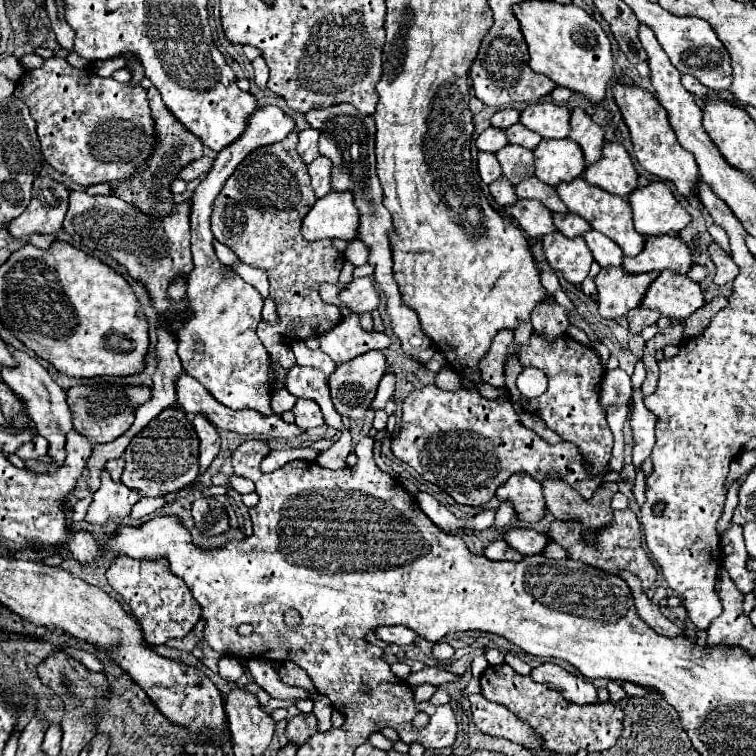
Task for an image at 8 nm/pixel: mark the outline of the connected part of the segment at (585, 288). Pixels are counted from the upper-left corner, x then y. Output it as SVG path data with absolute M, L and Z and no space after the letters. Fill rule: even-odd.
M592 263L592 269L590 269L588 277L586 277L586 279L584 279L584 283L580 285L580 287L582 287L582 293L584 293L584 295L588 295L588 297L596 297L596 285L594 285L596 269L598 269L598 265L596 265L596 263Z

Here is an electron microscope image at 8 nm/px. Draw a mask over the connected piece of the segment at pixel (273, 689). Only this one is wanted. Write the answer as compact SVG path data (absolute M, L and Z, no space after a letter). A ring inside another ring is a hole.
M252 659L248 661L248 671L252 675L252 679L270 695L276 699L312 699L312 695L306 689L300 687L292 687L280 681L278 673L272 669L270 661L258 661Z

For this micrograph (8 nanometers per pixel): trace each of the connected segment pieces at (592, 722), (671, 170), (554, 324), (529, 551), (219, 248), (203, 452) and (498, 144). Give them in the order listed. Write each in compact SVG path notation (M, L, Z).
M506 663L488 667L482 677L482 695L490 701L496 701L516 713L520 719L528 721L532 729L542 735L546 747L556 753L570 753L574 755L578 749L604 751L610 749L618 737L622 735L622 719L624 711L612 703L590 703L590 705L576 705L566 701L556 689L544 687L542 683L534 683L530 677L514 673L512 667Z
M616 83L612 87L614 93L614 101L620 107L622 119L630 129L630 137L634 143L634 155L638 159L638 163L652 175L660 177L660 179L668 179L678 187L678 193L682 197L690 197L692 193L696 193L696 179L698 179L698 167L694 161L694 155L688 153L676 139L670 123L668 123L668 115L664 111L664 107L658 103L658 99L638 87L638 85L620 85Z
M548 297L546 301L538 303L534 309L532 309L532 315L530 315L530 321L532 321L532 327L534 327L534 333L542 335L546 341L554 341L558 335L562 335L566 331L566 327L570 325L568 323L568 315L566 315L566 309L562 305L558 305L552 297Z
M510 529L504 533L506 543L510 543L510 547L514 547L516 551L520 551L522 555L540 555L544 551L544 547L550 543L550 539L534 529Z
M214 239L214 249L216 249L216 255L218 255L218 259L222 261L222 263L236 263L236 255L226 247L226 245L222 245L220 241L216 241Z
M196 415L192 423L194 423L196 435L200 439L200 459L198 459L198 463L200 463L200 475L204 475L206 469L210 467L212 459L220 451L220 437L218 437L216 427L212 427L212 423L208 423L208 419L204 419L204 415Z
M488 127L486 131L480 133L480 137L476 139L476 147L480 151L490 151L490 153L496 153L500 151L502 147L508 145L508 139L506 139L506 133L502 129L496 129L496 127Z

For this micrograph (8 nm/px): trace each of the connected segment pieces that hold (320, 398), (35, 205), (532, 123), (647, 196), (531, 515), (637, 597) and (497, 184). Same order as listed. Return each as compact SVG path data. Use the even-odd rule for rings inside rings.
M292 365L288 371L288 383L286 389L304 399L312 399L320 405L324 421L332 429L342 429L342 415L334 409L328 393L328 377L314 367L300 367Z
M36 177L38 189L34 187L34 197L26 211L18 215L8 225L10 235L28 237L34 233L56 233L62 229L64 215L68 211L70 191L64 183L54 181L52 177Z
M554 103L528 105L520 115L520 123L544 139L566 139L570 133L570 109Z
M662 181L638 187L628 201L634 211L634 227L642 235L678 235L692 221Z
M514 475L496 491L496 497L500 503L512 503L516 517L528 523L536 523L546 513L546 503L542 495L542 485L534 479L528 479L528 475Z
M620 571L620 577L628 583L630 591L632 591L632 597L634 597L634 605L638 609L638 615L660 635L664 637L676 637L682 633L682 629L678 629L670 619L666 619L660 611L660 607L656 603L652 603L646 593L642 591L642 585L640 585L640 579L636 575L632 575L630 571Z
M500 177L496 179L492 185L490 185L490 193L492 197L496 199L498 205L506 207L506 205L514 205L518 201L516 193L514 193L514 185L506 179L506 177Z

